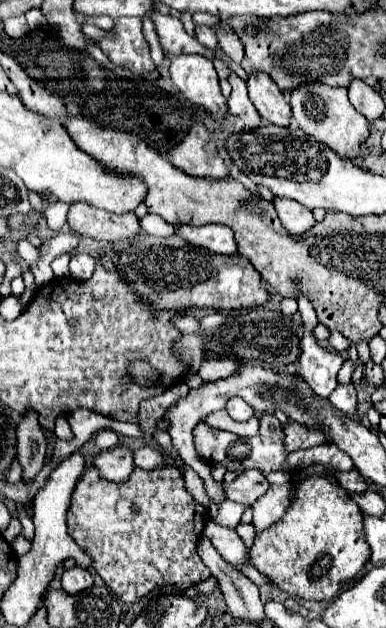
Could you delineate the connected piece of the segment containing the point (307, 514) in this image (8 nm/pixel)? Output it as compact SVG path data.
M310 477L294 485L296 499L284 517L254 537L250 563L290 597L332 599L370 559L368 543L360 535L362 511L344 489L322 477Z

